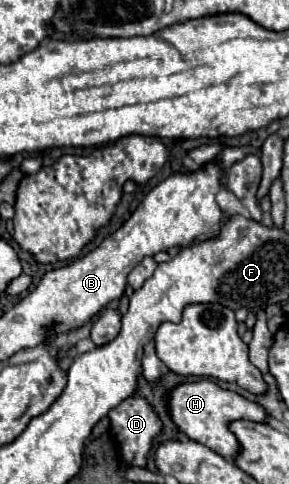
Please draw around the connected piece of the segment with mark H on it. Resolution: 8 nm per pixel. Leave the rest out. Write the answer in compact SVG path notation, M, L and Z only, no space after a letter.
M197 380L187 382L171 392L171 416L173 422L179 426L183 434L187 434L191 440L205 444L213 452L221 454L223 458L237 458L241 454L241 444L235 438L235 434L229 430L229 424L233 420L251 420L251 422L267 422L267 412L257 402L251 402L237 392L229 392L219 388L211 380Z

